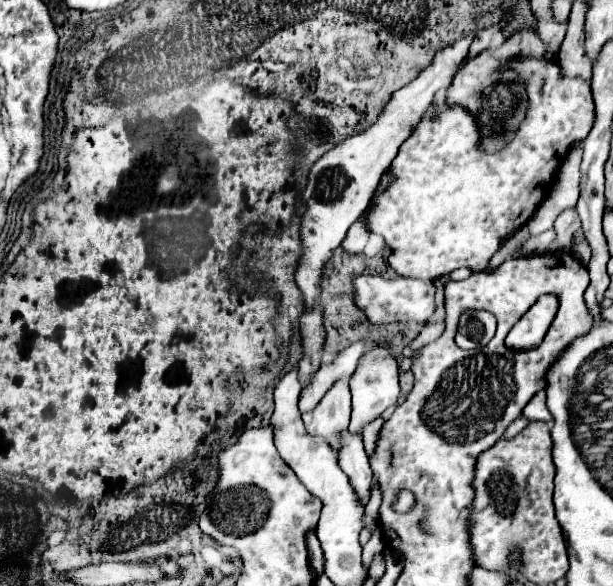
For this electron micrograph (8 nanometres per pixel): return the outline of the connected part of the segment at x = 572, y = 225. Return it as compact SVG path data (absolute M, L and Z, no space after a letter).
M574 207L564 209L564 211L558 215L556 223L554 223L554 231L556 231L558 239L550 245L548 251L552 251L552 253L554 253L554 251L568 251L568 249L570 249L570 239L572 239L572 235L574 235L578 229L580 229L580 219L578 219L576 209L574 209Z

